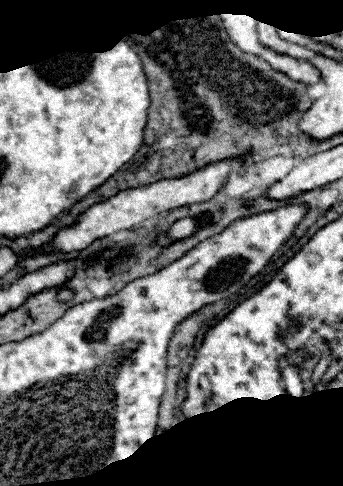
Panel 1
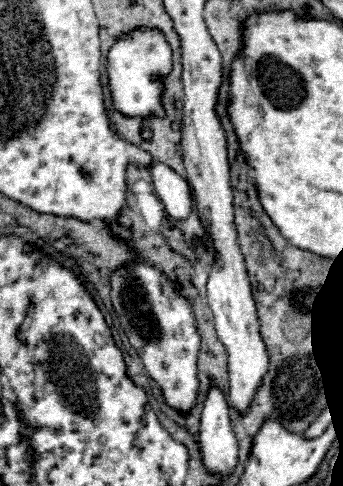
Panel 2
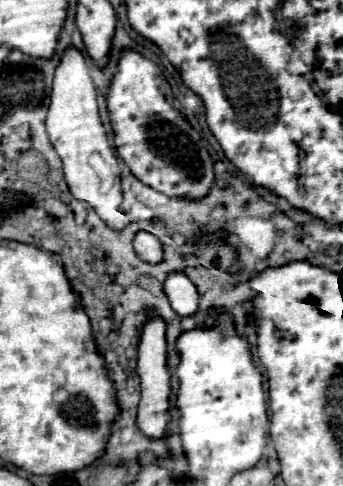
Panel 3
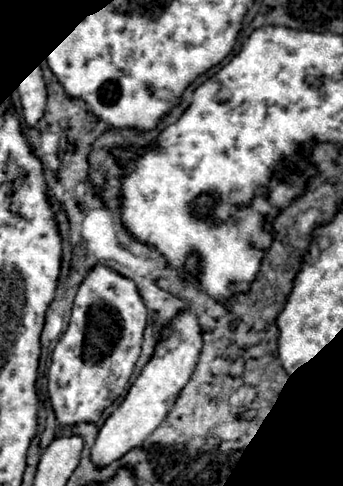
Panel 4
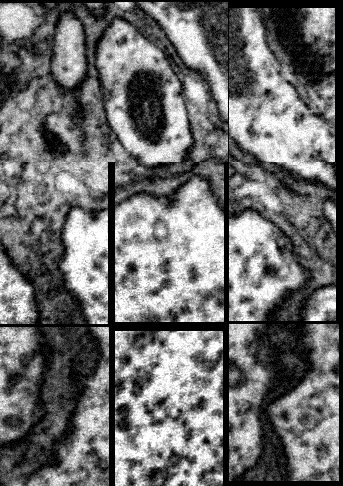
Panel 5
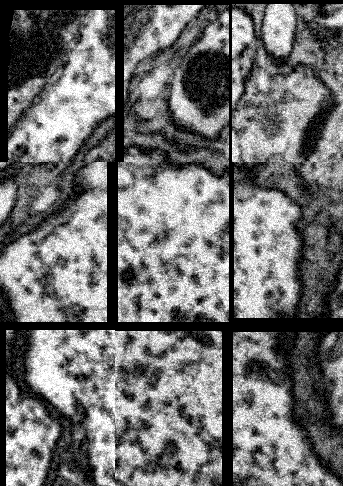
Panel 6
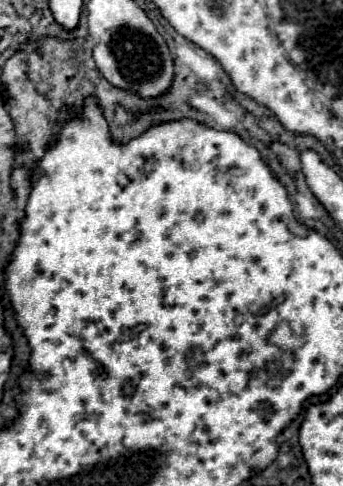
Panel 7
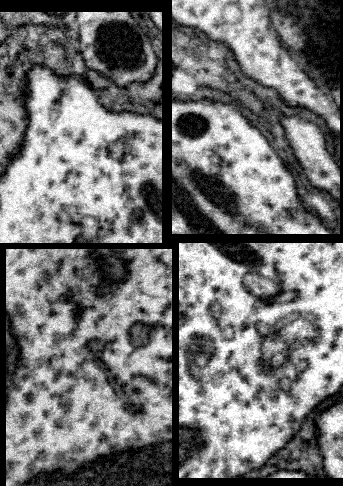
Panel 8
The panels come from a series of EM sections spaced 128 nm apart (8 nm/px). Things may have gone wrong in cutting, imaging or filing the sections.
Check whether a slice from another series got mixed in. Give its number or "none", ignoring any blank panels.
none

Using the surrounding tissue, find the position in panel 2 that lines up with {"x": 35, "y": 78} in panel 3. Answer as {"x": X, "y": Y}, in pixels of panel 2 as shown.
{"x": 287, "y": 415}

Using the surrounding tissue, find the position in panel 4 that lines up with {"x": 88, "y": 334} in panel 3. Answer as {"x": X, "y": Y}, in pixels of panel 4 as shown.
{"x": 298, "y": 244}

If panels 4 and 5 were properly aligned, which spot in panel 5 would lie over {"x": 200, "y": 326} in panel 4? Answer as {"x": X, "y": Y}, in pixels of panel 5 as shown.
{"x": 86, "y": 203}

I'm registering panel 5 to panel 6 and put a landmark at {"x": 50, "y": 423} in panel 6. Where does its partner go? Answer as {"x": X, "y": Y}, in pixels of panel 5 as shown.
{"x": 294, "y": 413}

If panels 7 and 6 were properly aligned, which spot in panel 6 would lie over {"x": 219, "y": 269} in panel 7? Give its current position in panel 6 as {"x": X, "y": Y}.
{"x": 126, "y": 266}

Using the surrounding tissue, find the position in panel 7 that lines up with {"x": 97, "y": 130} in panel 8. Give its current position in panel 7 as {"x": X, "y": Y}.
{"x": 107, "y": 119}

